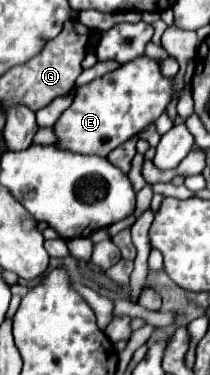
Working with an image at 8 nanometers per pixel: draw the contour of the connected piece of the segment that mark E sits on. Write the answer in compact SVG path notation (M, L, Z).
M141 55L119 65L119 69L77 87L71 107L53 125L57 137L55 147L81 155L107 157L115 147L139 135L149 123L157 121L171 101L175 81L175 77L163 75L159 63L161 61L157 59Z

